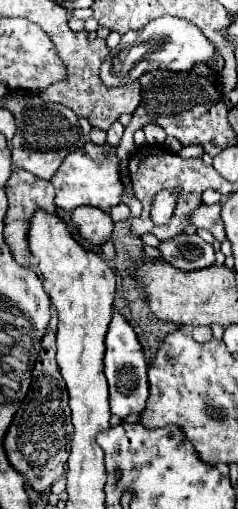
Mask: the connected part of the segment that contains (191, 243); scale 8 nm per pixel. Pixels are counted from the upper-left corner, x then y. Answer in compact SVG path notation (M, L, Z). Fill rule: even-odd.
M182 233L172 241L164 241L158 247L164 255L164 261L180 271L196 271L210 267L214 263L214 249L198 235Z

